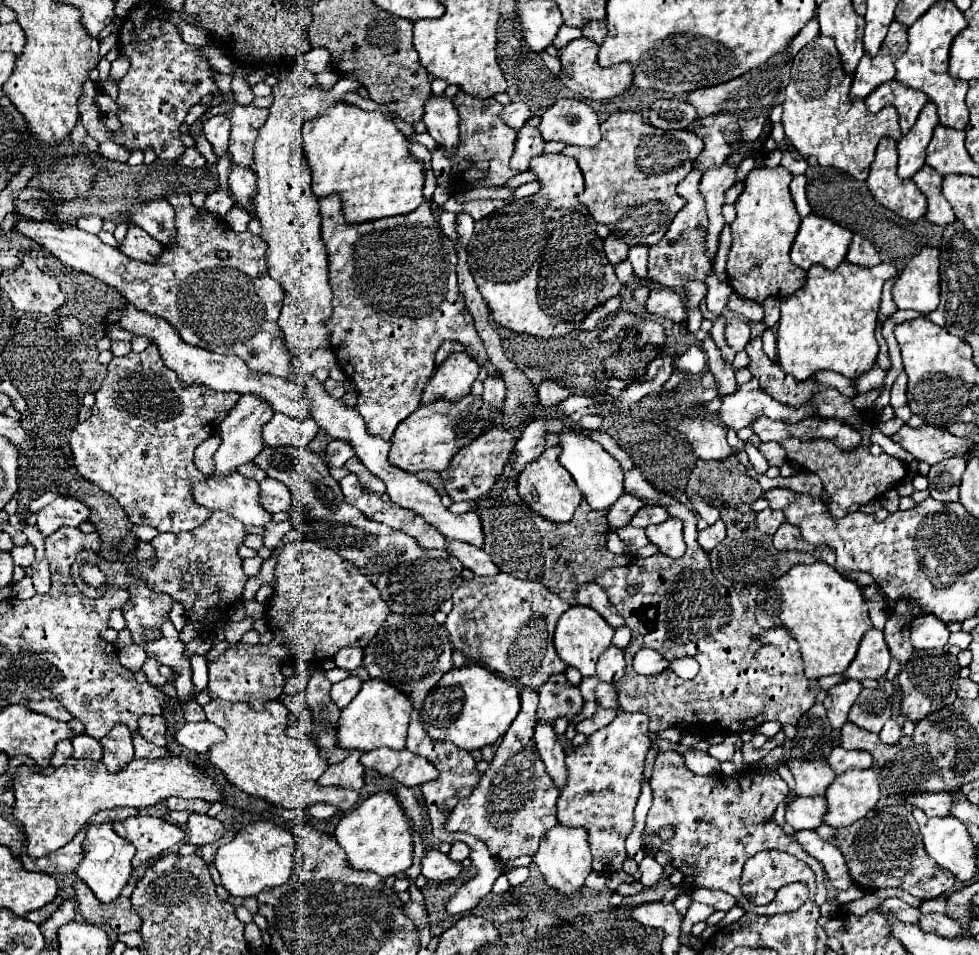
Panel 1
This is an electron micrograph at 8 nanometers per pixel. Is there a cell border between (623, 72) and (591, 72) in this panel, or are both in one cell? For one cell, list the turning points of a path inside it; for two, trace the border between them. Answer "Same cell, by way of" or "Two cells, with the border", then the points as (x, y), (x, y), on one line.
Same cell, by way of (607, 74)

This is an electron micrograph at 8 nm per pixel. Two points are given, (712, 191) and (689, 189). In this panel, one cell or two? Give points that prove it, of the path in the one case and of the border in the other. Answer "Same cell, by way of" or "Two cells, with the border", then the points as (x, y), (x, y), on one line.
Two cells, with the border (702, 172), (699, 191), (701, 192), (703, 199), (705, 200), (705, 207), (708, 217), (706, 235), (704, 241), (702, 242), (702, 245)

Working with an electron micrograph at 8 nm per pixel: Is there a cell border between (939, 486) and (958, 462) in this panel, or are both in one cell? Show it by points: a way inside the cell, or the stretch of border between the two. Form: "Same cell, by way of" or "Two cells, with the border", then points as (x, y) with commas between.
Same cell, by way of (950, 481)

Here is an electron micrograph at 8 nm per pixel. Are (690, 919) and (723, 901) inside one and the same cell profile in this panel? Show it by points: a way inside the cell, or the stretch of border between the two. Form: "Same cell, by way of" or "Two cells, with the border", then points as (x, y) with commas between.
Two cells, with the border (693, 900), (702, 904), (710, 905), (712, 908), (715, 908), (716, 910)

